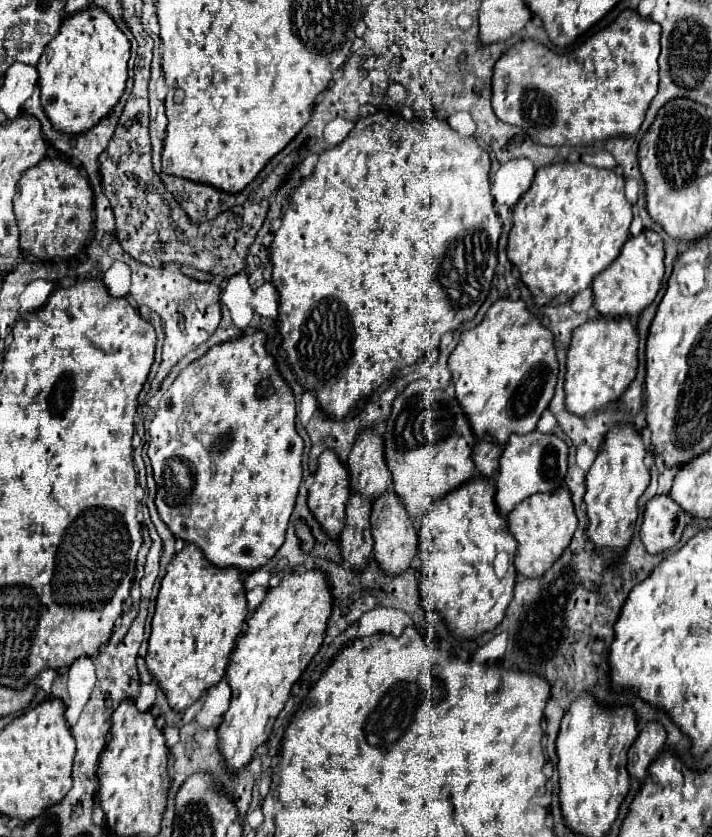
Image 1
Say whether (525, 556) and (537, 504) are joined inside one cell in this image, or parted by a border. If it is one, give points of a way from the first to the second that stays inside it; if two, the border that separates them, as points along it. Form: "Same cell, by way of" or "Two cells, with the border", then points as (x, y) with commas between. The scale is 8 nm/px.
Same cell, by way of (531, 542), (544, 531)

